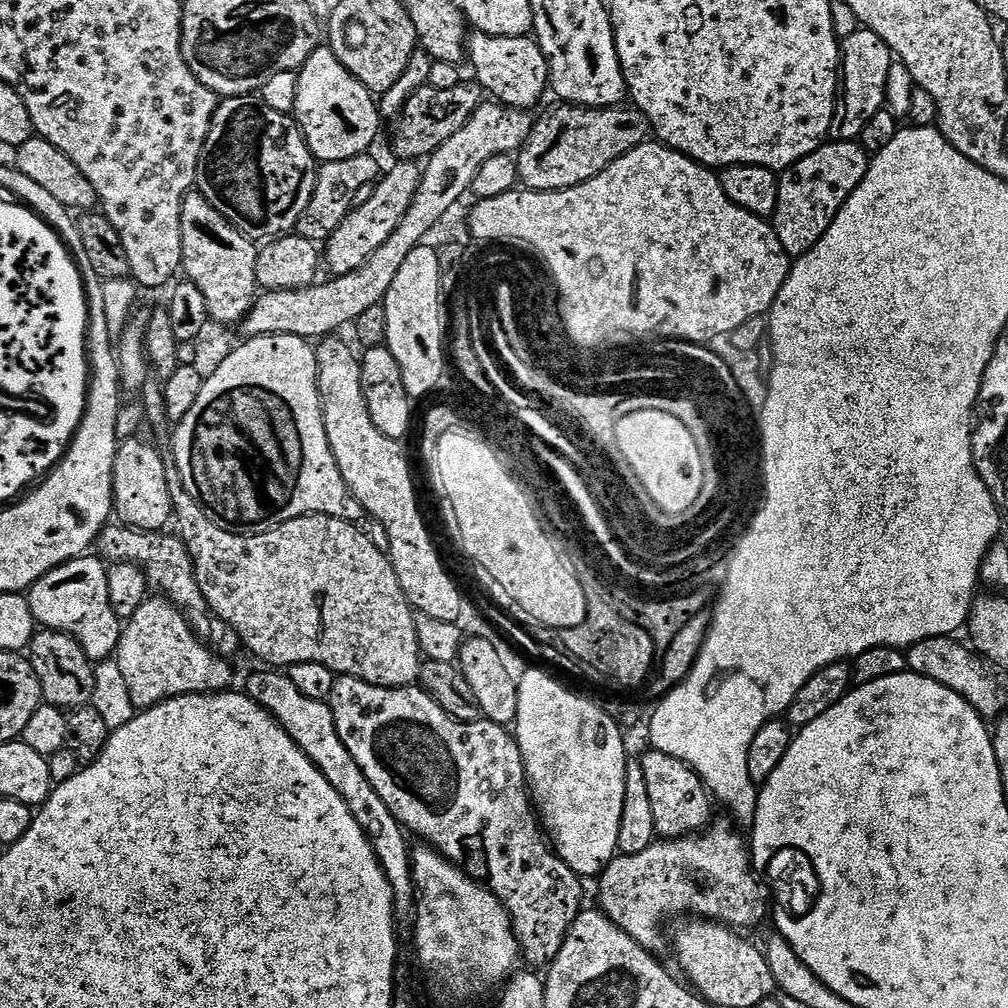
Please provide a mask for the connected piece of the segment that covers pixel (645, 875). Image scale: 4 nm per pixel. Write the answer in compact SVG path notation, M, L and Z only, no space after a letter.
M709 827L699 834L678 836L675 838L660 838L642 854L617 855L608 861L606 867L599 873L600 904L599 907L612 919L624 932L630 933L634 939L649 952L659 953L664 940L660 937L660 927L664 920L671 916L684 916L689 912L689 917L727 922L737 930L748 930L755 924L764 920L764 915L769 915L770 900L760 889L756 881L757 873L754 871L749 845L732 828Z

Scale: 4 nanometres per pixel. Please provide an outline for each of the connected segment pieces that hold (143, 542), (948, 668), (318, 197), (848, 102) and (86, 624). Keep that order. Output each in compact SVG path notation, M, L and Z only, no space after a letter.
M110 522L107 524L106 527L102 531L100 531L100 539L98 541L98 548L99 551L102 553L103 559L108 562L125 562L128 564L137 564L139 568L144 569L145 572L148 573L149 581L153 585L161 584L162 587L164 587L165 592L163 592L172 602L176 605L178 605L185 613L193 614L192 612L196 612L199 610L200 607L204 606L206 604L204 594L202 591L202 585L199 583L199 581L196 580L196 565L192 562L192 555L188 552L188 546L184 543L184 541L180 538L179 535L173 534L173 536L164 536L168 534L161 534L160 532L149 532L143 528L130 528L127 524L121 524L119 522Z
M952 636L926 638L907 649L908 671L916 672L926 678L934 678L948 688L956 690L968 699L982 719L986 722L995 721L1003 713L1000 711L1004 708L1004 692L996 681L997 673L993 671L985 657L973 651L967 643L965 644L959 644Z
M372 154L342 158L341 160L325 160L319 165L316 174L314 194L310 198L310 206L302 210L302 218L298 218L295 235L317 242L327 241L328 237L342 226L342 222L354 211L353 202L357 189L369 182L379 181L382 167Z
M862 26L842 42L840 62L842 79L838 85L836 113L828 136L832 140L859 141L866 122L870 122L870 118L874 118L874 114L878 114L878 110L885 107L886 78L890 78L894 53L878 34Z
M85 554L59 564L28 589L28 605L37 625L56 632L69 632L94 662L109 659L120 644L122 621L110 606L108 564L99 555Z

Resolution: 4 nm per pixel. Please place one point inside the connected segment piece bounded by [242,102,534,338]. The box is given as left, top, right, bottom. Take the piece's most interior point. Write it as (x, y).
(497, 128)

